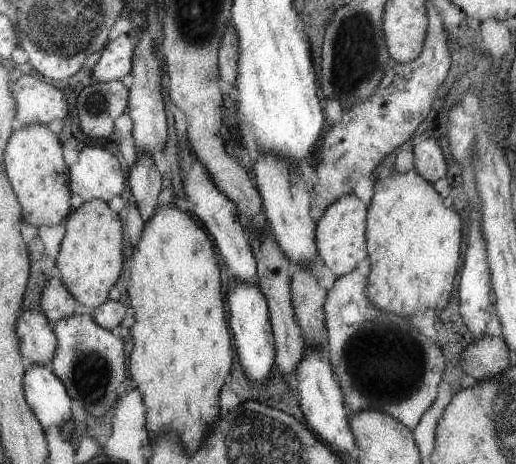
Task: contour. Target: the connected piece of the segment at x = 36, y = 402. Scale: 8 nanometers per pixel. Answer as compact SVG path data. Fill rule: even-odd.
M26 362L26 376L24 377L24 391L26 392L27 402L31 405L31 409L38 416L39 421L43 425L43 429L56 426L62 428L66 422L70 420L70 406L72 406L71 395L66 394L65 383L55 373L44 364L36 364L36 362Z

